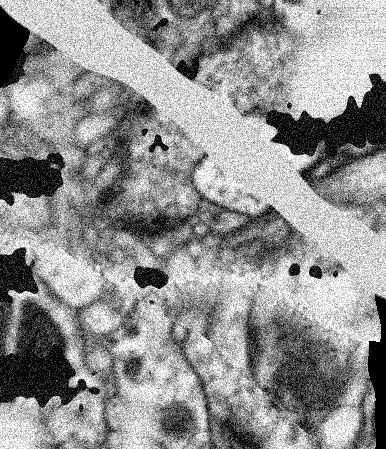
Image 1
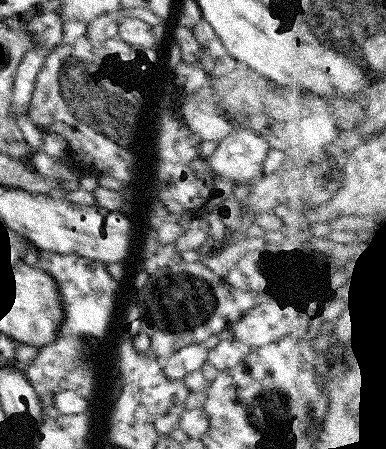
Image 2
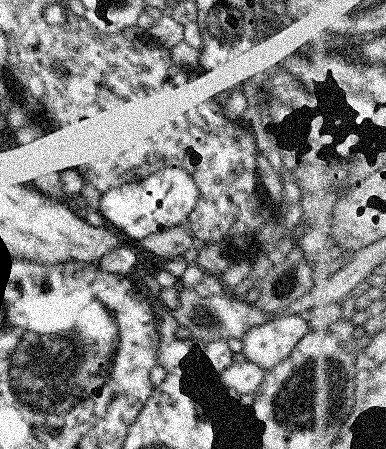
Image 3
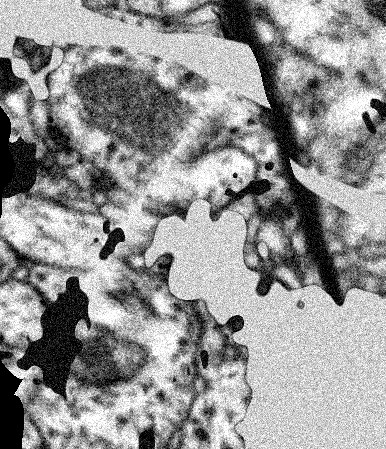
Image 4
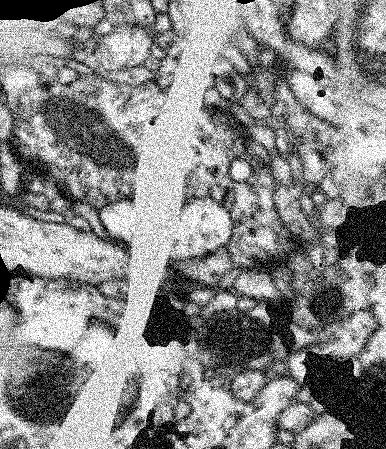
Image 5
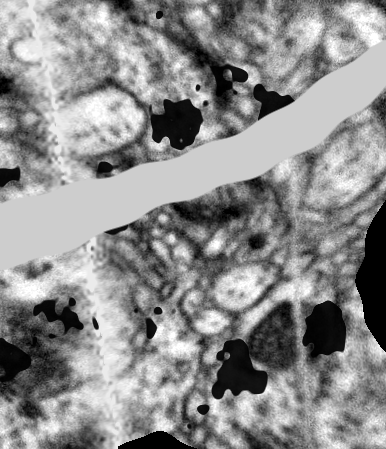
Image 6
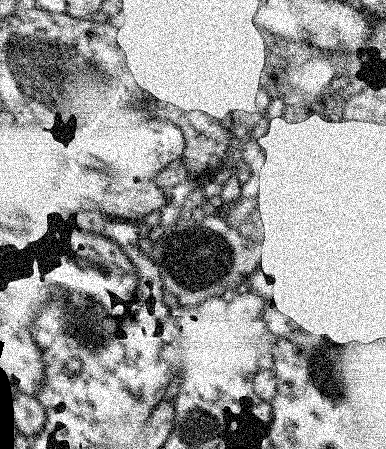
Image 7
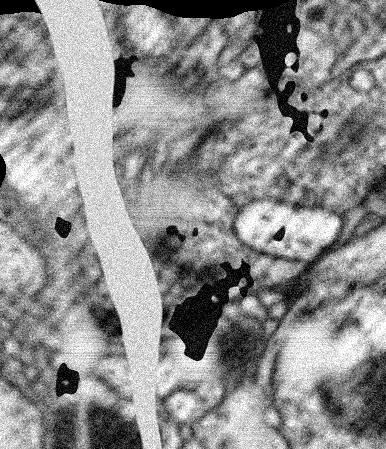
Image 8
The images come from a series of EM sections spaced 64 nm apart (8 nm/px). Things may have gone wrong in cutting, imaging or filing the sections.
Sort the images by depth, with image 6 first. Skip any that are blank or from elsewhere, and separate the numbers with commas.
6, 1, 3, 8, 5, 4, 7, 2

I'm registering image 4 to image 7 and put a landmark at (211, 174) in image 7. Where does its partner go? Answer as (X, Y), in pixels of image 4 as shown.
(287, 209)

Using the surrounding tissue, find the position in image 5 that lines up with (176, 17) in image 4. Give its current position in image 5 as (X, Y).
(113, 72)

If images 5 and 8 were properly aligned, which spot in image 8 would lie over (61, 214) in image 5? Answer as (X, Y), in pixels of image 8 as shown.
(383, 216)

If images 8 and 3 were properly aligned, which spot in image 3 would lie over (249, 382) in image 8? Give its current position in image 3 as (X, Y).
(181, 345)

